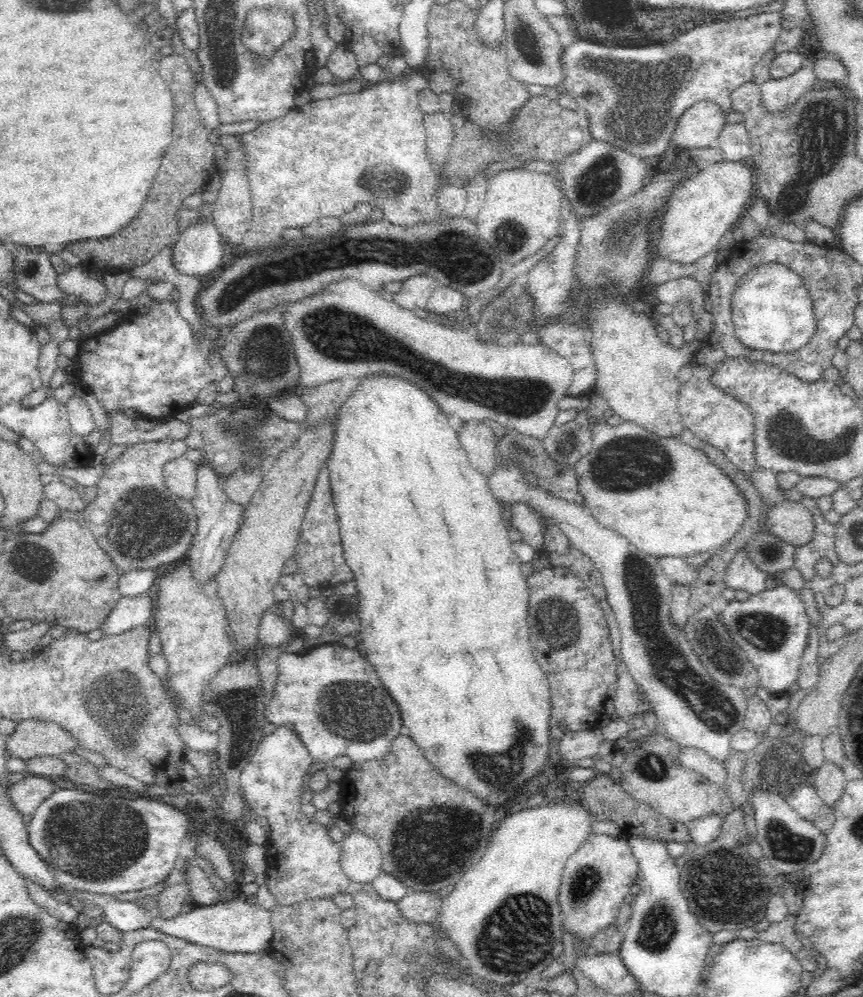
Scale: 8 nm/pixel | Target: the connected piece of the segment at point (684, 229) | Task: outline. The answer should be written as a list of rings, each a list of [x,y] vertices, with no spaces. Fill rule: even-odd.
[[[720,161],[677,185],[659,216],[658,257],[688,266],[715,252],[720,238],[732,230],[755,194],[755,172],[749,162]]]

